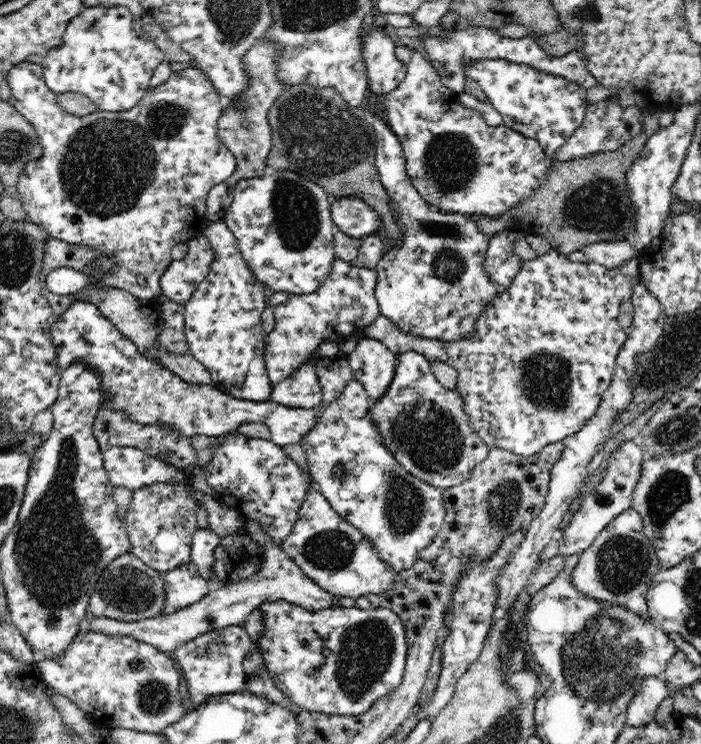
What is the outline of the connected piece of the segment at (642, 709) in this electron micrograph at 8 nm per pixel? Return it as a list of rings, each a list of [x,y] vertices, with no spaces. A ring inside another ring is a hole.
[[[644,677],[639,682],[639,690],[627,706],[627,724],[635,728],[646,728],[654,721],[656,708],[670,696],[667,681],[663,677]]]

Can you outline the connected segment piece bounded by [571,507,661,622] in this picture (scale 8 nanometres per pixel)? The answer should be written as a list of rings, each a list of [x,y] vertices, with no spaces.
[[[632,507],[621,512],[596,540],[579,555],[578,564],[572,569],[571,583],[576,591],[595,599],[636,613],[644,621],[651,621],[647,606],[647,593],[652,577],[660,570],[659,558],[652,543],[643,533],[641,514]]]

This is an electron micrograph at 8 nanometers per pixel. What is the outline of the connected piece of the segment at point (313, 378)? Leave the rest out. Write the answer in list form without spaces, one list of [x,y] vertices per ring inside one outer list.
[[[309,361],[300,364],[288,378],[273,386],[271,400],[288,408],[318,408],[322,400],[315,365]]]

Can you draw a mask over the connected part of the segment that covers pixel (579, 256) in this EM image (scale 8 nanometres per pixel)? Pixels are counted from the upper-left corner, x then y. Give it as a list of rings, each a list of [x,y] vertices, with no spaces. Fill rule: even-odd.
[[[630,238],[613,241],[597,240],[580,251],[572,252],[568,258],[577,263],[592,261],[606,268],[617,268],[632,259],[637,252]]]

